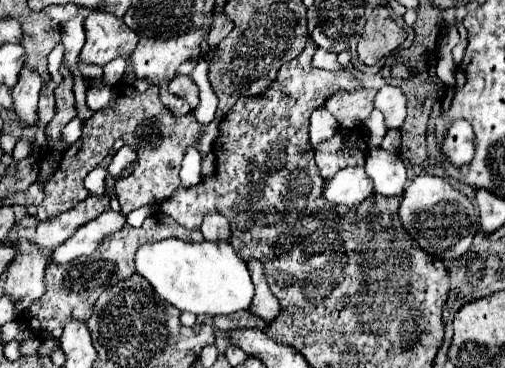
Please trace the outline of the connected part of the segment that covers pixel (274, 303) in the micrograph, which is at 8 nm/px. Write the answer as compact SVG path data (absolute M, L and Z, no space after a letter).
M252 259L252 261L248 261L248 269L252 273L252 283L256 287L256 295L250 305L250 311L252 314L262 317L266 321L266 325L270 325L276 319L276 315L280 315L280 303L272 295L268 283L264 279L264 267L256 259Z

